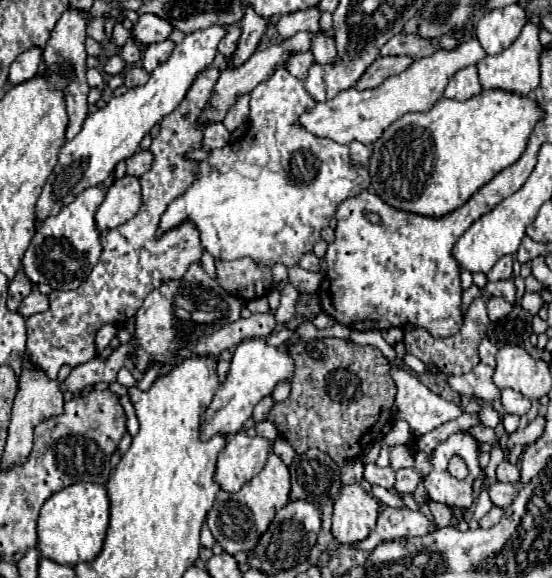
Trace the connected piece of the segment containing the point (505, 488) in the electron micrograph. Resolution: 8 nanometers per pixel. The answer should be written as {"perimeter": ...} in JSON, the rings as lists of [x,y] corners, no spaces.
{"perimeter":[[[496,482],[494,486],[488,488],[490,492],[490,500],[500,506],[500,508],[508,508],[514,500],[514,494],[516,494],[516,488],[514,484],[502,484],[502,482]]]}

